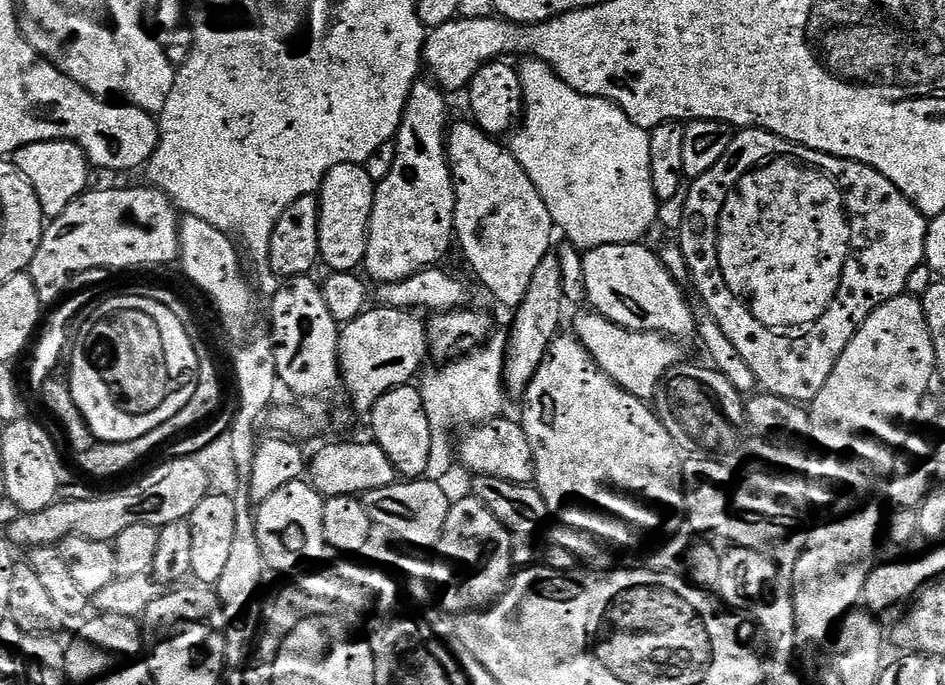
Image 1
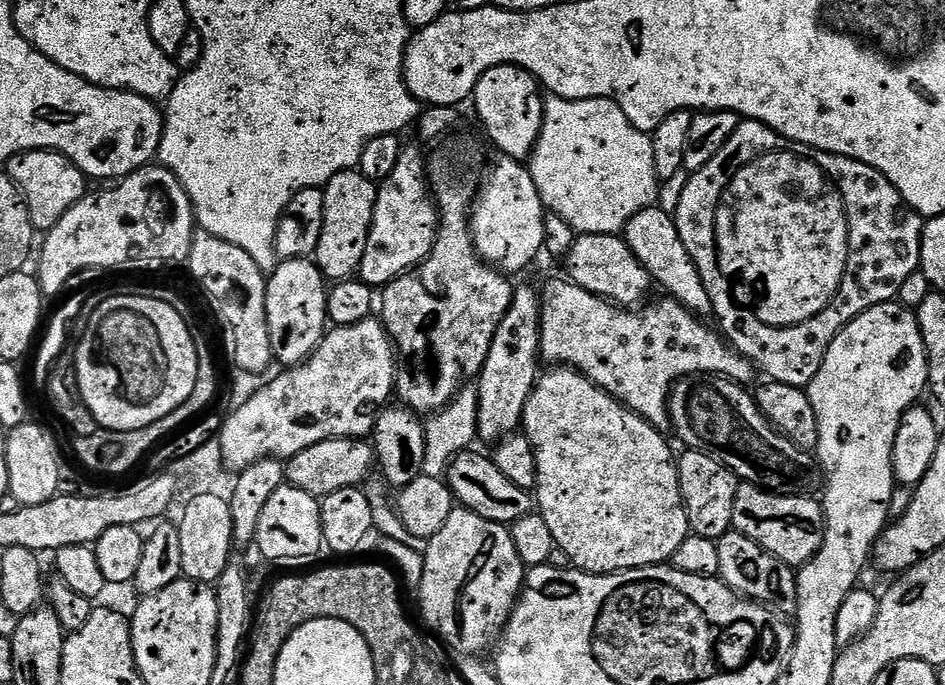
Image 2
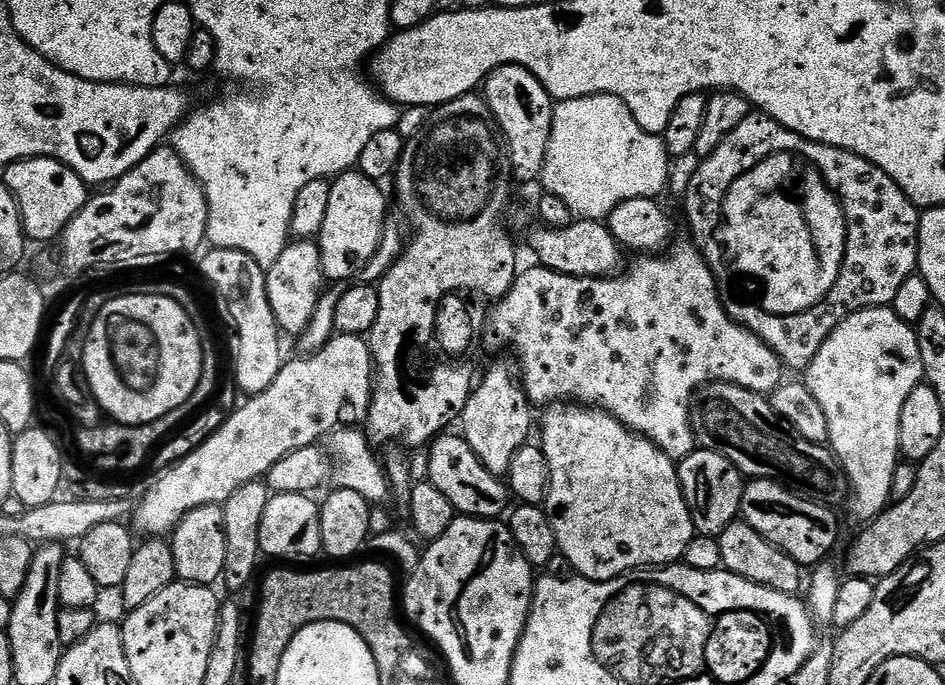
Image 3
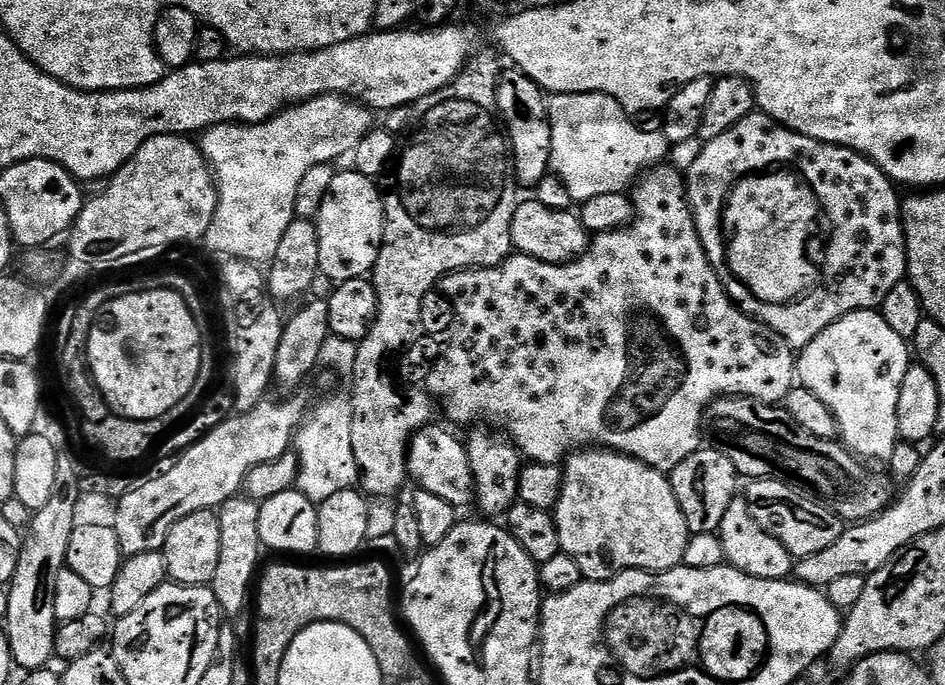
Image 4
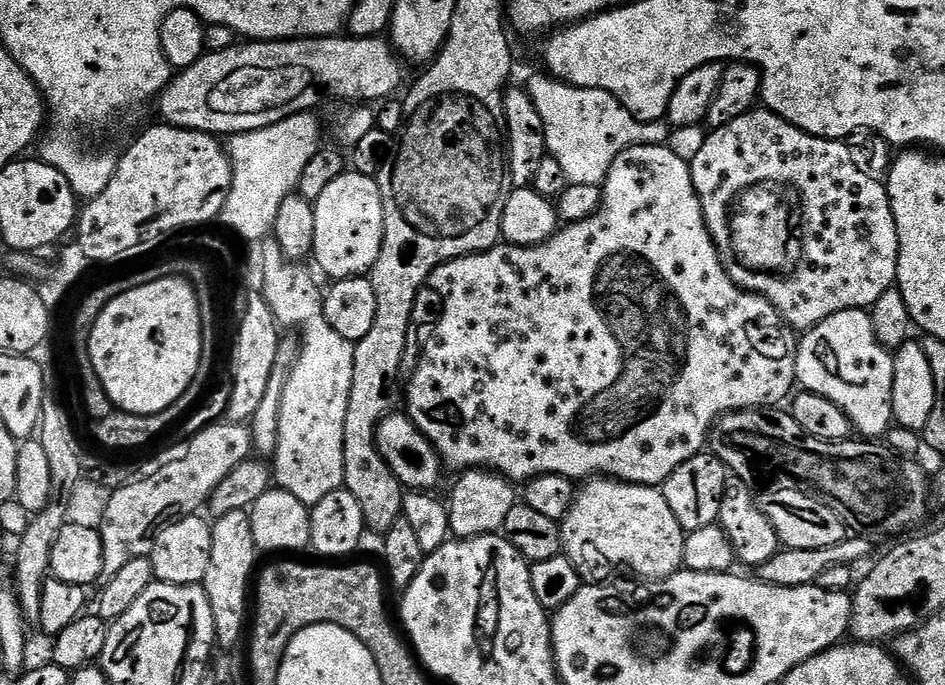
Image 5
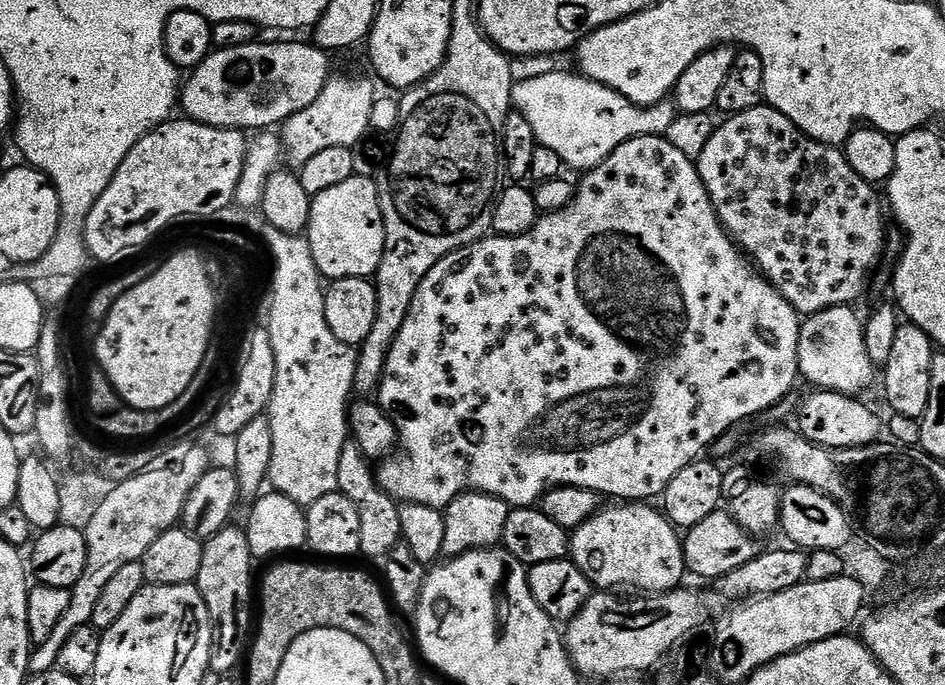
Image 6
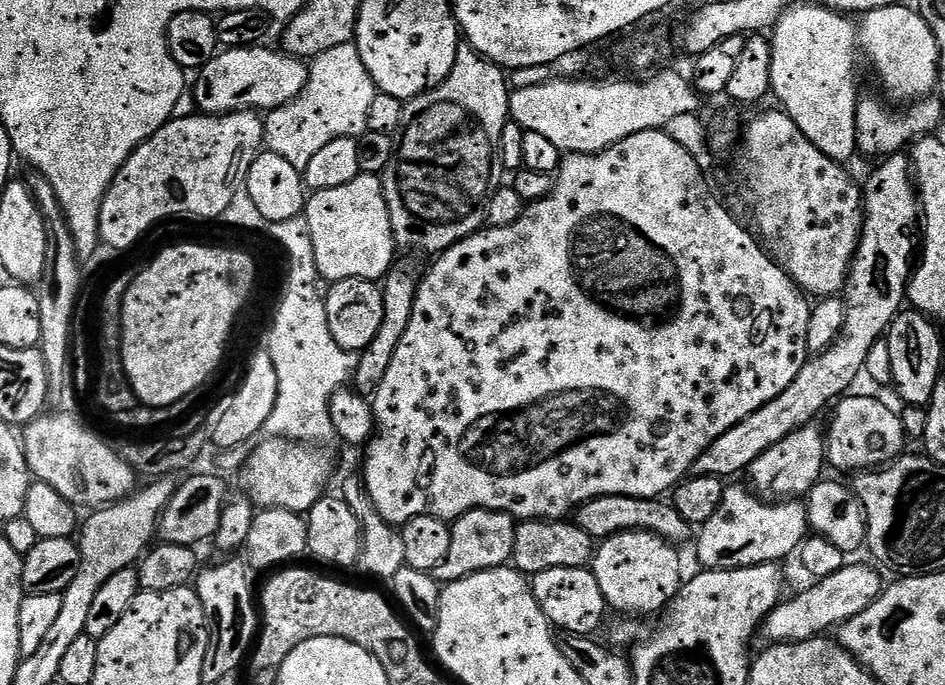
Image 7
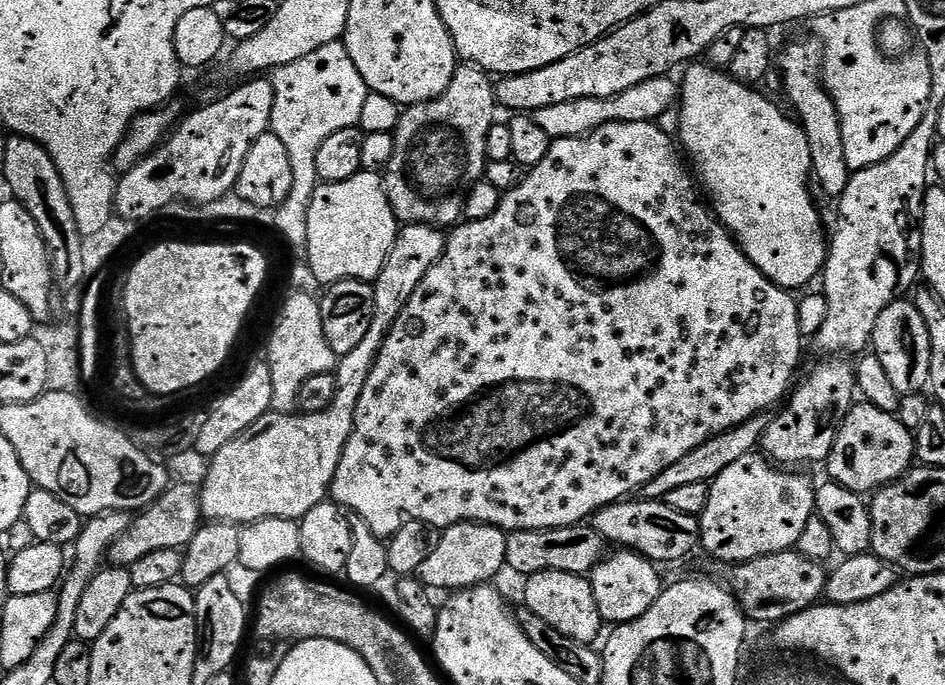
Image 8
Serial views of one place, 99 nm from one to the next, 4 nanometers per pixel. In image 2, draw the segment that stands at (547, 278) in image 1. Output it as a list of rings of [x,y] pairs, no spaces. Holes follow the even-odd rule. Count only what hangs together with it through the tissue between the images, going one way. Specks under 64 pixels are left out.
[[[517,287],[512,293],[510,310],[506,310],[498,334],[494,334],[490,354],[475,383],[478,400],[476,435],[481,441],[499,442],[521,427],[526,402],[541,371],[540,364],[540,292]]]

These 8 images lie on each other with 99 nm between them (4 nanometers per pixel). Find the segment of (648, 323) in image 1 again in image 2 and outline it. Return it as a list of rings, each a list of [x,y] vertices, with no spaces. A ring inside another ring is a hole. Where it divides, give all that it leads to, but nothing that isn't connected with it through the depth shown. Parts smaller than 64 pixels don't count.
[[[577,235],[571,250],[568,251],[566,263],[568,263],[566,276],[571,283],[617,306],[636,306],[632,304],[638,303],[647,294],[648,287],[653,287],[654,284],[642,262],[638,262],[628,243],[619,235]]]

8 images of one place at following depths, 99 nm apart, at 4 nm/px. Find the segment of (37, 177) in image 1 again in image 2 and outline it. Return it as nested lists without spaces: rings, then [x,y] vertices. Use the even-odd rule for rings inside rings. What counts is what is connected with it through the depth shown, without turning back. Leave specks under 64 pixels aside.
[[[19,152],[8,160],[6,171],[8,177],[20,187],[20,193],[30,210],[33,227],[40,234],[48,233],[86,195],[83,170],[61,152]]]

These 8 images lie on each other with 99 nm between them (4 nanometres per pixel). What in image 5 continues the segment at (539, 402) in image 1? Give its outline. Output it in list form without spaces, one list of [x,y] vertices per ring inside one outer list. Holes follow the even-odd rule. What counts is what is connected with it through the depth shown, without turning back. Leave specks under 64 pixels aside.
[[[592,478],[583,485],[584,488],[575,493],[572,505],[568,508],[568,515],[564,517],[560,524],[560,543],[562,545],[563,555],[575,566],[581,581],[584,582],[604,582],[609,579],[611,572],[616,572],[619,568],[629,568],[637,577],[649,580],[664,580],[668,576],[673,576],[675,572],[684,568],[684,527],[674,518],[674,510],[670,510],[670,502],[666,502],[663,491],[659,487],[651,488],[645,484],[625,484],[622,480],[613,480],[611,478]]]

